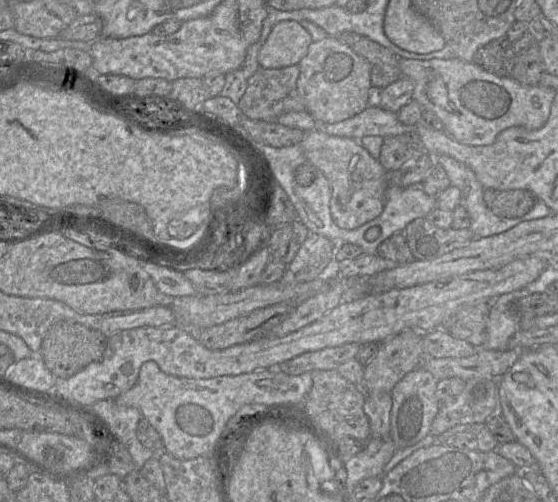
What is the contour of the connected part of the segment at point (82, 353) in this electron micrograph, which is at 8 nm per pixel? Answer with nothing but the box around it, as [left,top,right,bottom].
[40,320,107,378]

